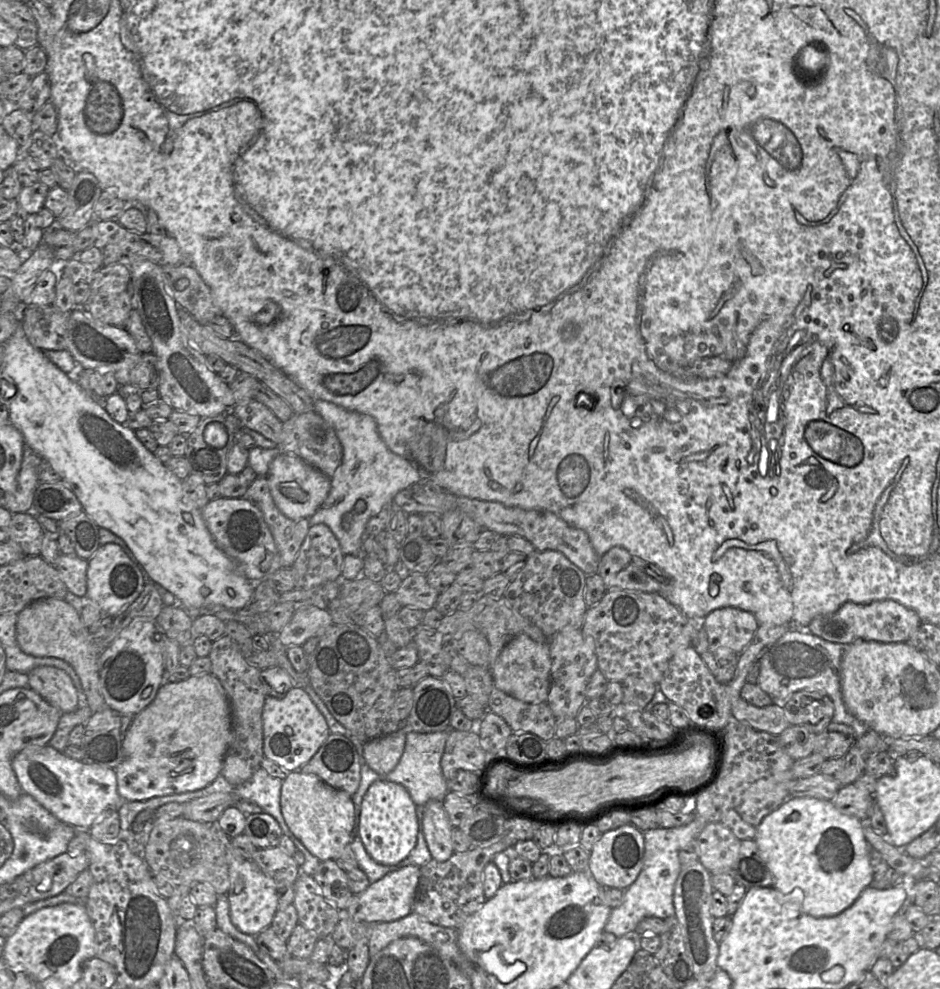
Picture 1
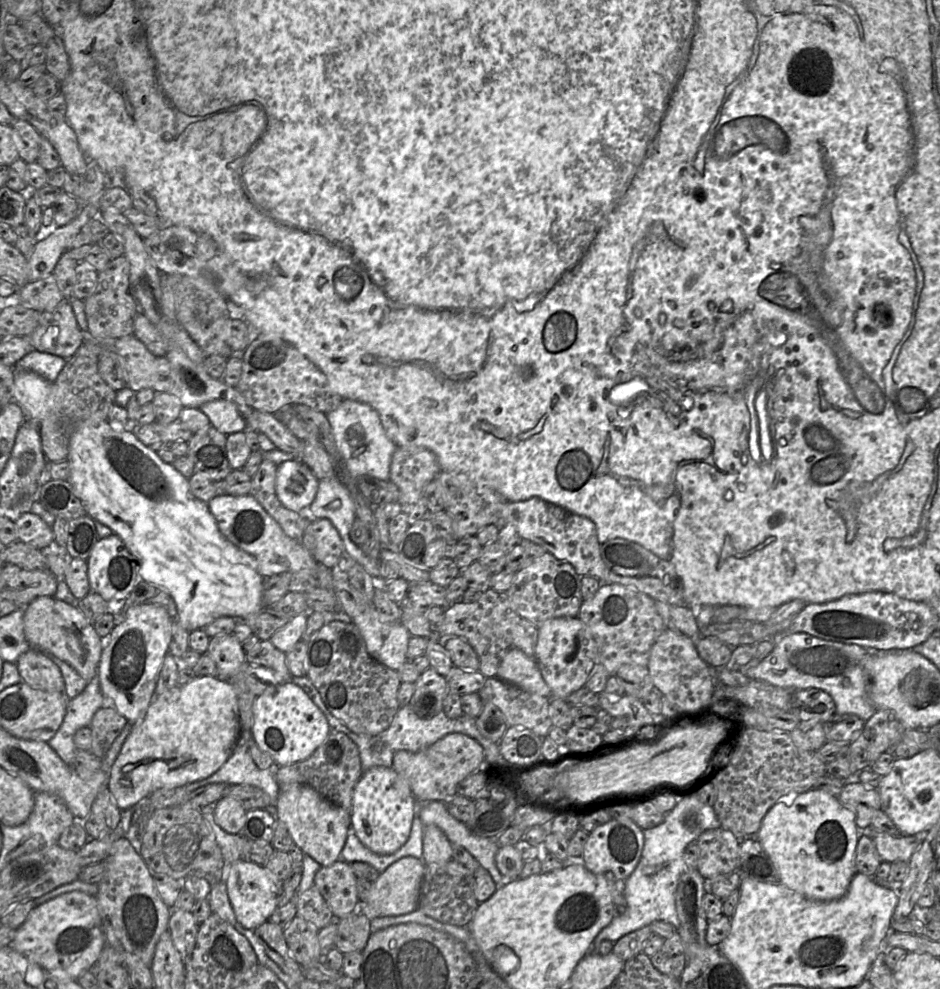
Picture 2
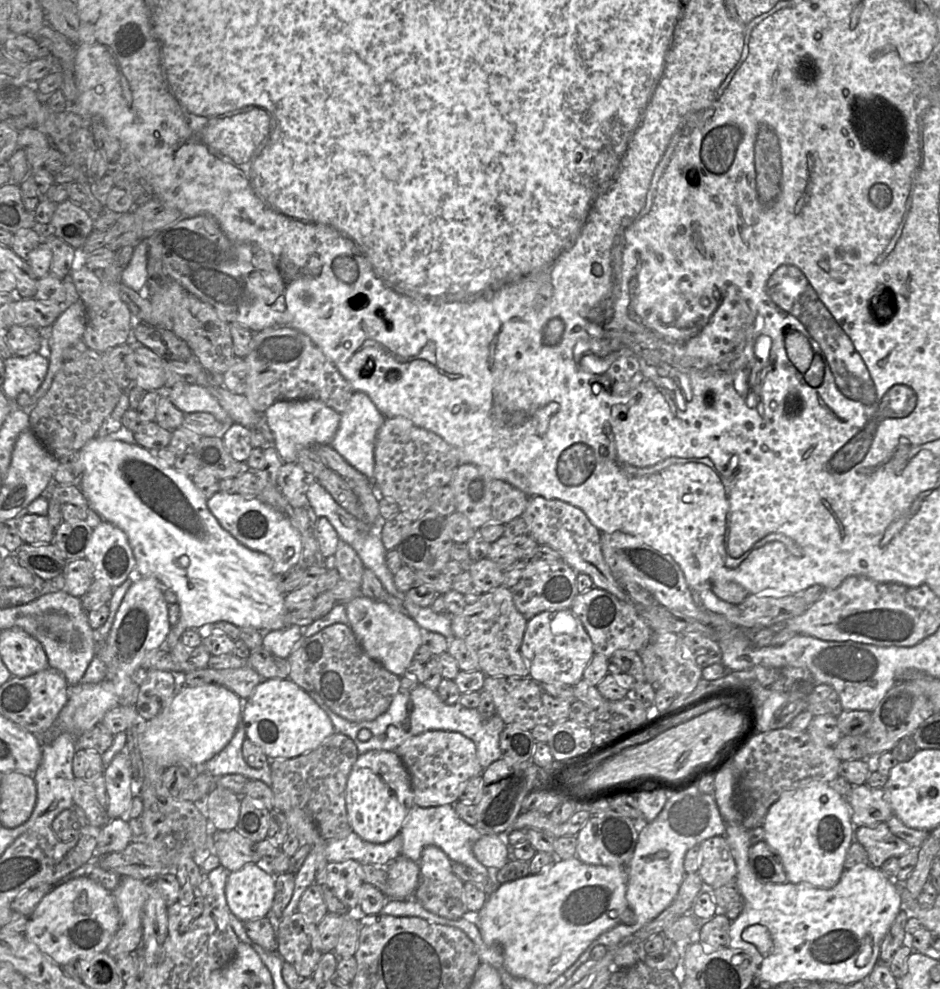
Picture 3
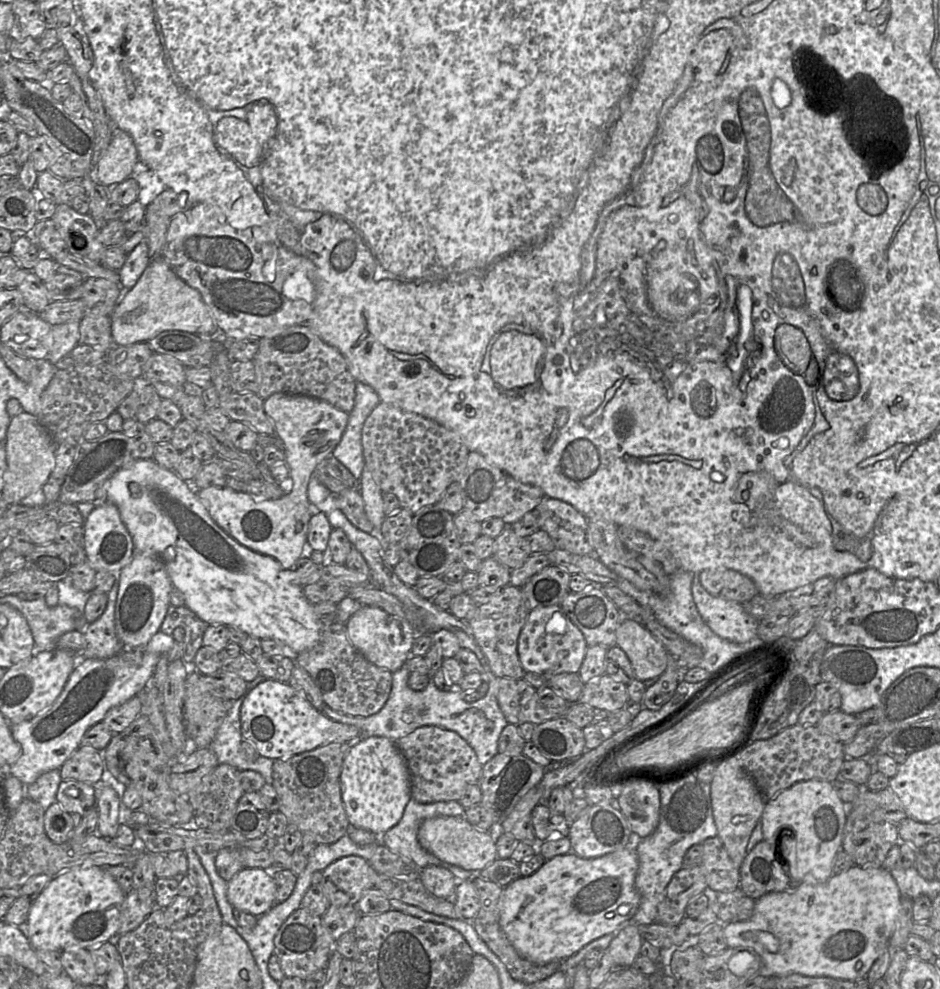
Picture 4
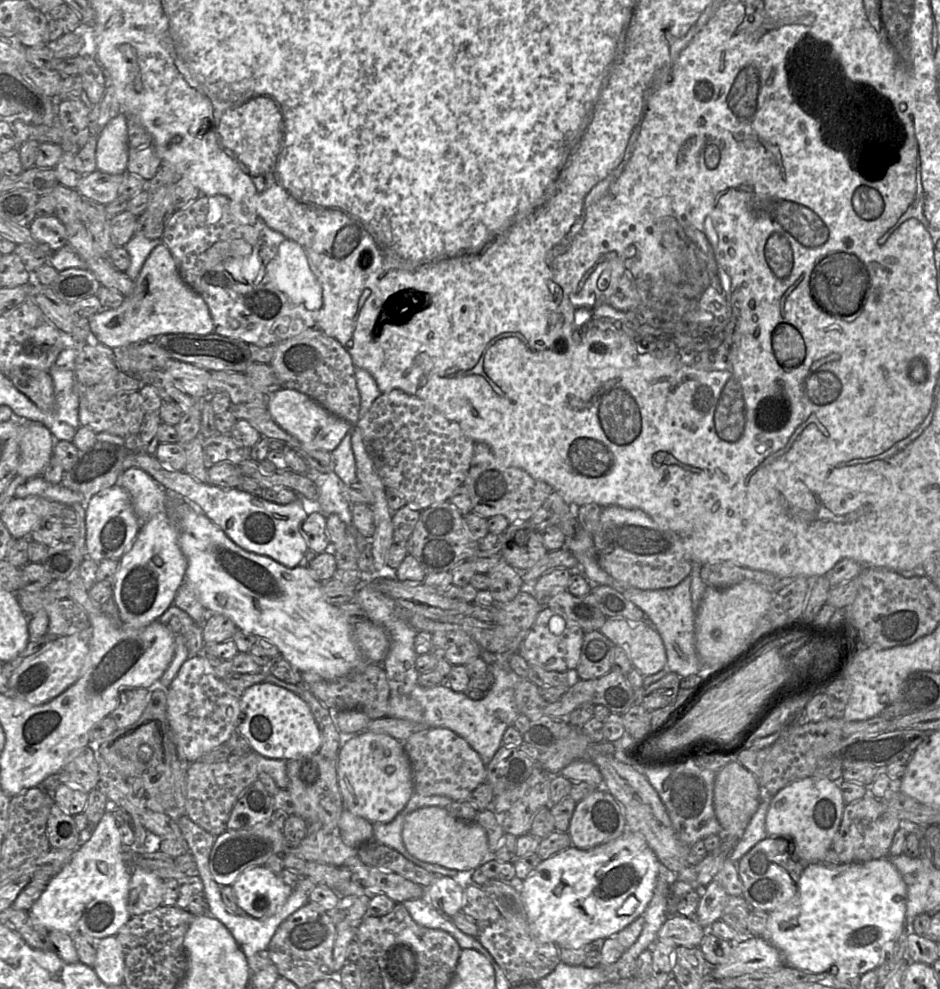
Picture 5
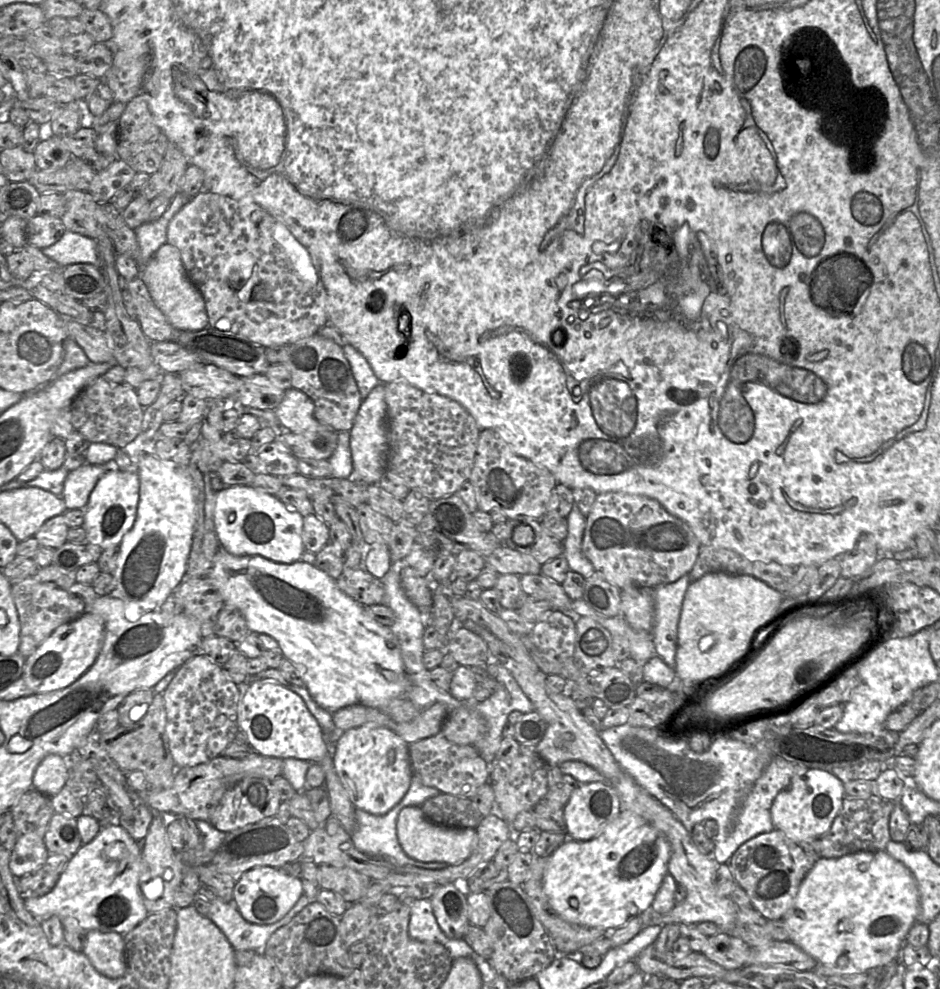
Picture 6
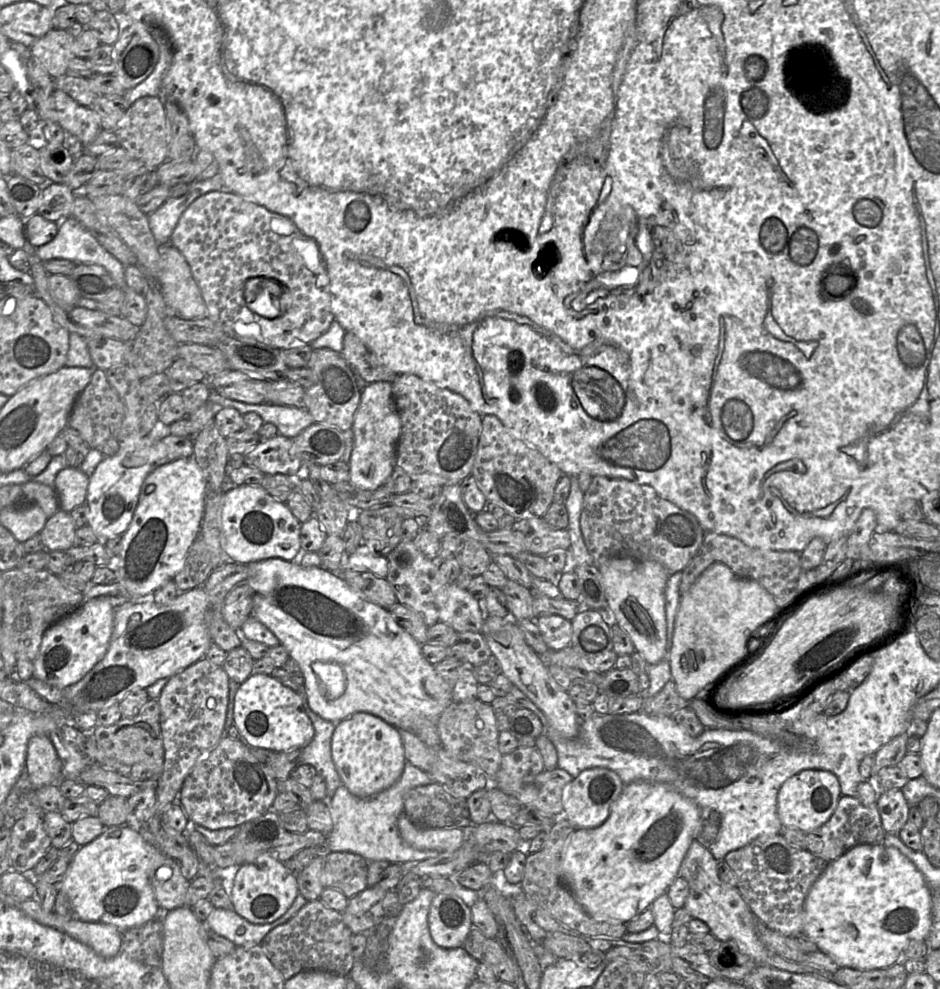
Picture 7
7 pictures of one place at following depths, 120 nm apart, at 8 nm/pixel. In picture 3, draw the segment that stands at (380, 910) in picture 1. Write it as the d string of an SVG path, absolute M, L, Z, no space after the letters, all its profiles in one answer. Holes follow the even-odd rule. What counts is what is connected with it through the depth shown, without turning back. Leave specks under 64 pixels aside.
M403 855L387 866L384 894L388 899L404 900L414 897L420 882L420 865Z

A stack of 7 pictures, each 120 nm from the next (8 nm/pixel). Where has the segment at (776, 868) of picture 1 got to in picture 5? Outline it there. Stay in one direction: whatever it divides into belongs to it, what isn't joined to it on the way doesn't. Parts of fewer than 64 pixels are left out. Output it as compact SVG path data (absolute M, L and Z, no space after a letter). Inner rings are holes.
M820 776L803 778L786 785L771 798L765 820L766 831L769 836L780 836L788 843L791 842L795 849L795 855L804 864L821 862L832 846L841 824L845 805L842 791L837 782Z

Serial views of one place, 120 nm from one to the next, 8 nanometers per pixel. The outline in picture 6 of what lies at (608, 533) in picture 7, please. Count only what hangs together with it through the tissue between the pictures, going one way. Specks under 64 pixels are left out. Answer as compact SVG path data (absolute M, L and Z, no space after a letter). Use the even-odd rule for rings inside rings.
M618 492L599 493L589 515L582 542L582 552L594 569L617 588L657 587L687 575L696 562L701 544L690 527L669 513L658 501L640 495Z

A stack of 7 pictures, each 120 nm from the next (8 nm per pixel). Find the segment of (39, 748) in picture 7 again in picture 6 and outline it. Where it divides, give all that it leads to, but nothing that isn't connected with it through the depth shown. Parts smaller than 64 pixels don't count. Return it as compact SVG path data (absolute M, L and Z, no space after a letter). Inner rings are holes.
M49 754L35 769L32 789L52 797L66 787L68 776L66 759L58 754Z

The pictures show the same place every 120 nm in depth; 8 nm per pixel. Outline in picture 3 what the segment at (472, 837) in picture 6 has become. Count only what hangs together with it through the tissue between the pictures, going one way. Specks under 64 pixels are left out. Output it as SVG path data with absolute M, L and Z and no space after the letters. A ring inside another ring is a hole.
M507 834L482 835L472 846L476 859L487 868L500 869L510 860Z

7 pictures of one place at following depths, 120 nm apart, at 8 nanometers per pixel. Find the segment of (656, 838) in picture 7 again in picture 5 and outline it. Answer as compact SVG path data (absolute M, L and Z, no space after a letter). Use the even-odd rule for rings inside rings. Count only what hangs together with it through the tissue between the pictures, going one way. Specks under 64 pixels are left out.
M626 830L607 844L587 850L570 846L542 860L531 875L517 882L517 888L525 905L530 930L537 940L557 947L579 948L598 939L616 936L640 917L654 895L660 870L661 864L646 841Z

